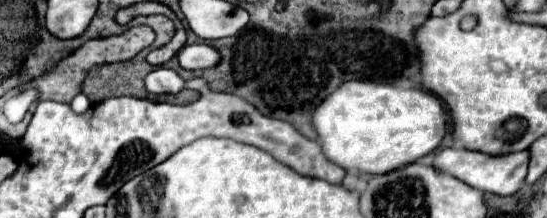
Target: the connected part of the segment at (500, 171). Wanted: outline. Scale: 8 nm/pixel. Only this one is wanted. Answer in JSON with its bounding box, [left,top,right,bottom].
[433,149,529,195]

